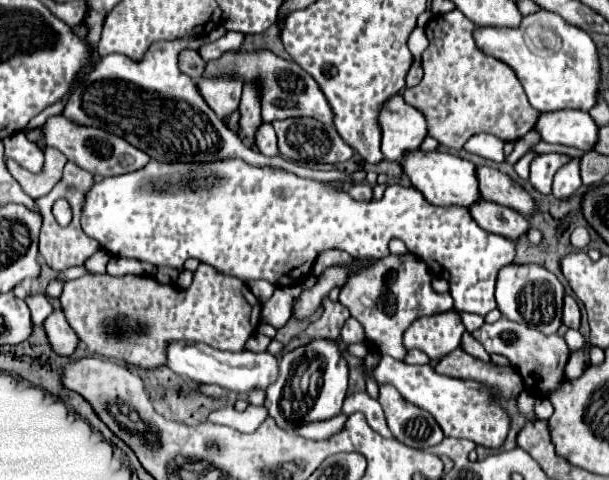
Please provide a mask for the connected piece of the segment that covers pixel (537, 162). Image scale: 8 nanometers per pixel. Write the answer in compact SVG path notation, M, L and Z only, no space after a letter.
M537 154L531 162L531 174L529 182L533 188L537 188L541 194L551 194L551 182L555 172L565 164L569 156L565 154Z

